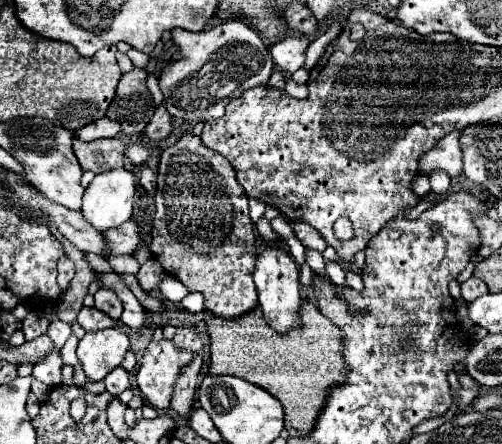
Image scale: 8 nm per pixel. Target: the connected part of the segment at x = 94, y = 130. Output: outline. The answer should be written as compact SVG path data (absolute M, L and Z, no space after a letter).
M100 118L100 120L76 130L76 136L80 140L84 140L84 142L86 140L92 142L92 140L98 140L98 138L116 138L118 132L120 132L120 124L118 122L108 120L108 118Z

